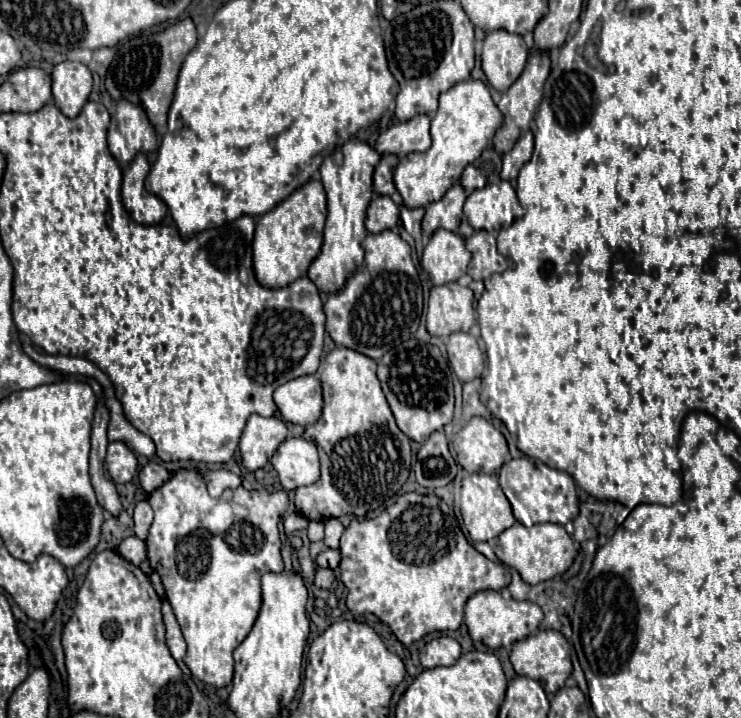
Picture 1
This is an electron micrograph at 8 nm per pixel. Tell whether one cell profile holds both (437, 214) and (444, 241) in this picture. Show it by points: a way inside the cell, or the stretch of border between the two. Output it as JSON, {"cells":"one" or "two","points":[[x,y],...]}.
{"cells":"two","points":[[426,238],[432,237],[432,234],[436,232],[437,229],[440,228],[448,229],[450,232],[458,233]]}

